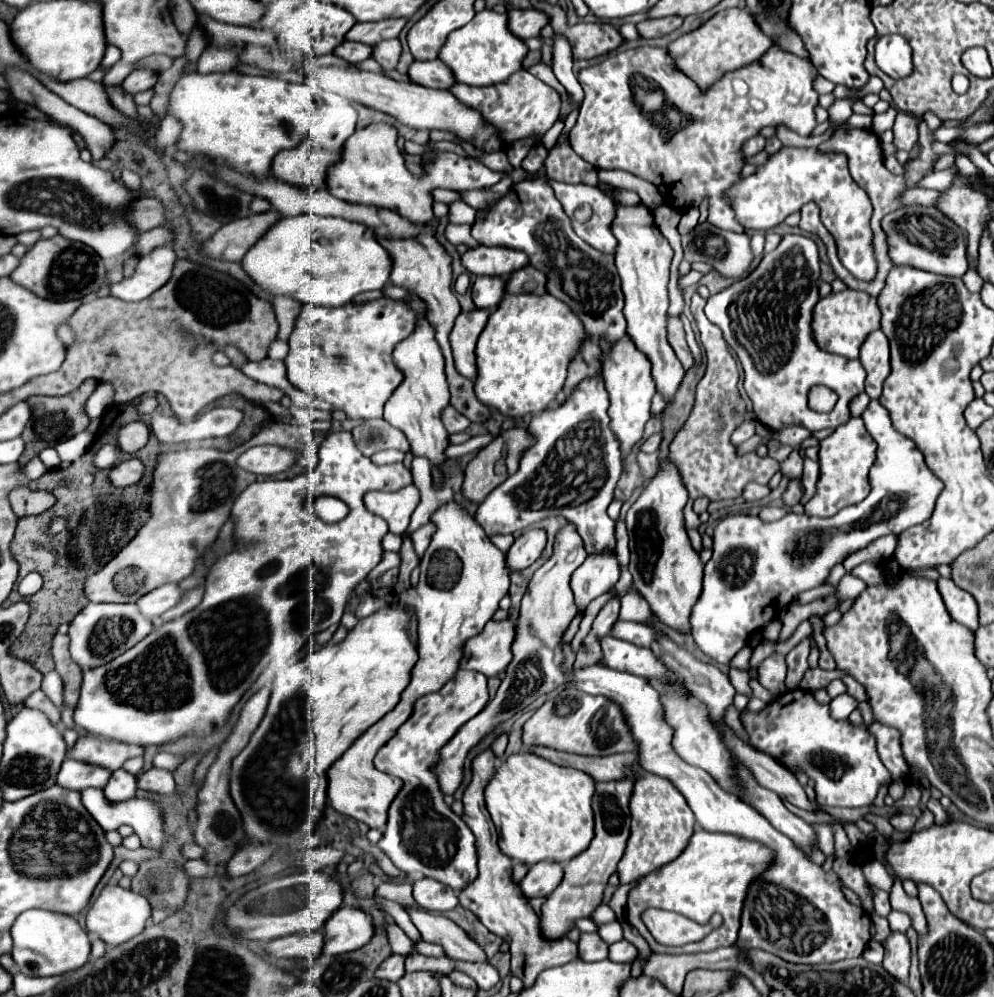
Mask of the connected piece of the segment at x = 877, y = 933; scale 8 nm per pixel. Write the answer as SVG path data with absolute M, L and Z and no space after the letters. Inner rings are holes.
M872 917L872 939L874 941L884 941L890 935L888 921L884 917Z

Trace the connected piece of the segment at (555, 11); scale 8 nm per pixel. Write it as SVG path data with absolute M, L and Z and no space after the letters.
M550 5L546 7L546 13L552 17L554 31L564 35L568 43L572 45L572 59L594 59L600 57L608 51L614 51L624 43L622 35L606 23L578 23L578 25L568 25L566 15L562 13L562 7Z

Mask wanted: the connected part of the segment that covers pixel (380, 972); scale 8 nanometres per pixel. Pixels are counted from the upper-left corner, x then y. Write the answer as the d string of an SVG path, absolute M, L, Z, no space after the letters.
M392 955L392 957L388 957L388 959L376 969L376 977L378 977L378 979L398 981L402 975L404 975L404 957L402 957L402 955Z

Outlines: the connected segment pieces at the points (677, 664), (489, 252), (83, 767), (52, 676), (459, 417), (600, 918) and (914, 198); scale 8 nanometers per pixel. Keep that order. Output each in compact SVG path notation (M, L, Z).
M668 635L660 637L660 641L656 641L656 645L650 645L650 649L652 649L652 653L656 653L656 657L660 657L660 661L664 661L664 665L668 665L668 669L672 669L672 673L676 677L680 677L684 681L688 691L692 691L702 703L708 705L712 721L716 725L724 725L724 715L726 715L728 707L734 703L734 695L736 695L736 691L730 683L730 677L726 673L722 673L716 665L710 665L710 663L696 659L684 647L676 645Z
M476 247L468 249L462 255L462 265L468 273L474 275L492 275L492 277L506 277L512 275L516 269L528 265L528 255L516 249L504 247Z
M64 759L62 769L58 773L56 785L72 791L84 791L88 787L104 789L104 785L110 779L110 771L102 767L92 767L90 763L76 761L76 759Z
M50 671L50 673L44 675L44 679L42 679L42 691L48 695L48 699L56 707L60 707L64 703L64 699L62 699L64 685L62 685L62 679L60 679L60 675L56 671Z
M448 405L442 411L442 421L444 421L448 433L464 433L470 427L470 421L462 413L458 413L452 405Z
M602 903L592 915L590 915L598 925L604 925L604 923L610 923L610 921L614 921L616 919L616 915L614 915L614 911L610 909L610 905L606 905L606 903Z
M912 187L910 191L904 193L904 203L908 205L932 205L936 207L936 201L940 199L940 191L930 191L922 187Z

